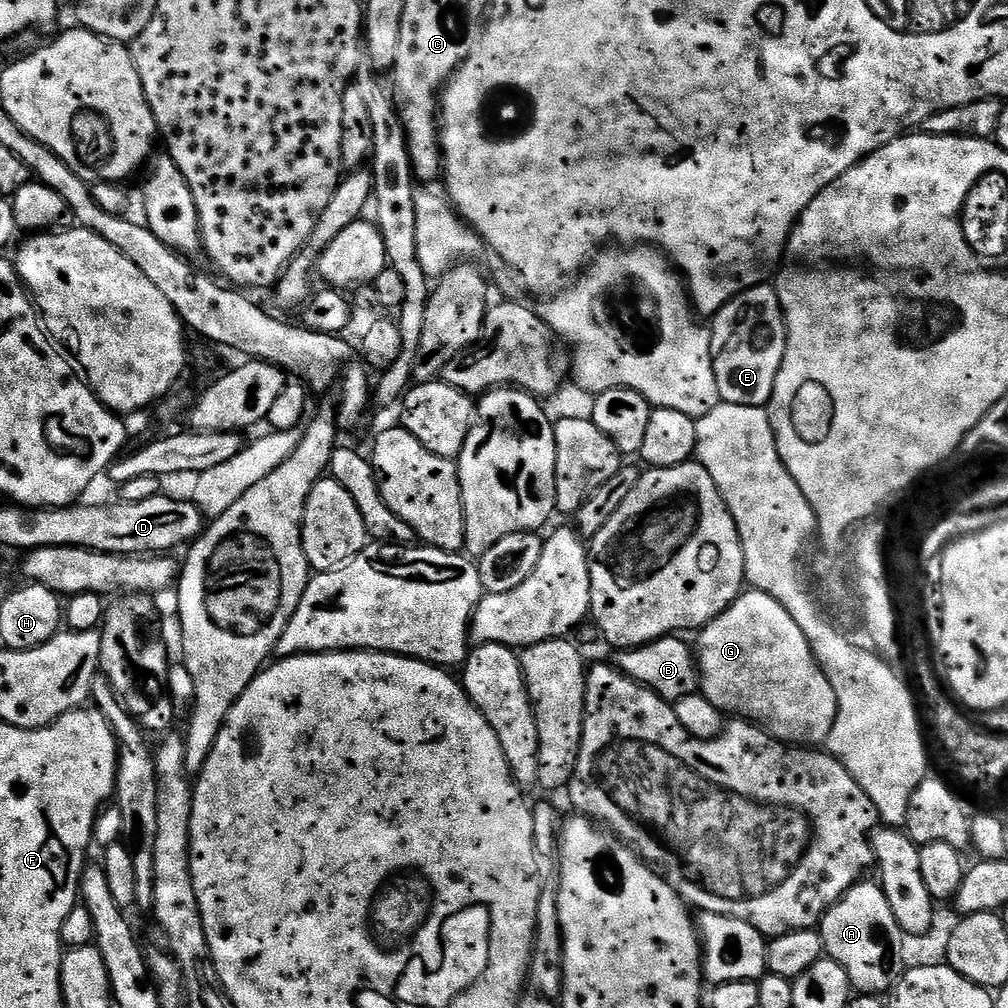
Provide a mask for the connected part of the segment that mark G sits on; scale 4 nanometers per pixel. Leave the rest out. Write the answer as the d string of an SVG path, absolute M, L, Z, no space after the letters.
M755 590L741 591L740 597L723 614L714 617L709 624L705 624L703 628L699 629L697 636L700 637L694 640L694 651L700 666L700 692L715 708L720 709L725 714L736 712L732 714L763 726L776 739L785 741L793 746L820 746L827 741L836 717L836 695L826 678L826 674L820 669L814 654L810 650L810 642L806 638L806 634L802 634L802 626L798 626L798 622L794 622L794 618L790 618L790 614L786 614L786 606L782 606L782 602L770 598L770 594L765 592L757 592Z

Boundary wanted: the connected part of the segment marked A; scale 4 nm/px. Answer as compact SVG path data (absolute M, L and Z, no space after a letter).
M859 882L837 902L818 925L824 939L827 959L838 962L850 978L853 989L860 994L887 994L897 978L906 971L904 943L906 937L886 902L879 883Z

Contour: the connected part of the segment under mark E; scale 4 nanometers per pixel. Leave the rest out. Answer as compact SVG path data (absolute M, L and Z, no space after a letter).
M765 282L753 288L744 288L722 306L710 320L712 334L712 361L714 362L714 378L718 382L718 394L726 404L738 406L754 406L762 408L768 405L774 394L774 378L778 378L778 370L782 366L782 358L786 354L786 326L784 311L775 287Z

